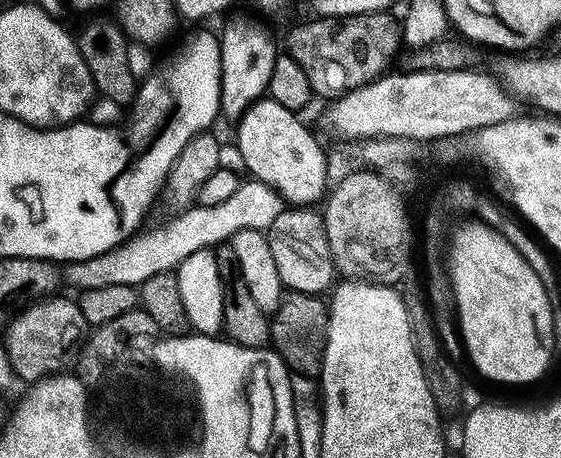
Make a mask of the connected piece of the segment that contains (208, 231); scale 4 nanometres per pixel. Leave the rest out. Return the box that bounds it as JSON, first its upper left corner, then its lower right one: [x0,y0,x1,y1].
[64,178,285,292]

